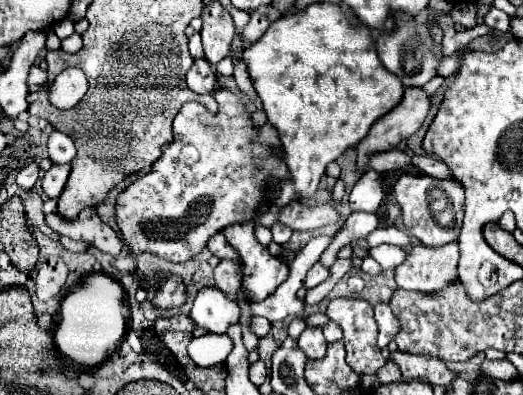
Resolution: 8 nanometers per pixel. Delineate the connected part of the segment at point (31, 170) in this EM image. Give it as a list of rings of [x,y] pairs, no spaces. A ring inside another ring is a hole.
[[[30,164],[26,168],[22,168],[18,174],[16,174],[16,184],[22,188],[22,190],[32,190],[34,182],[38,180],[38,166],[36,164]]]

